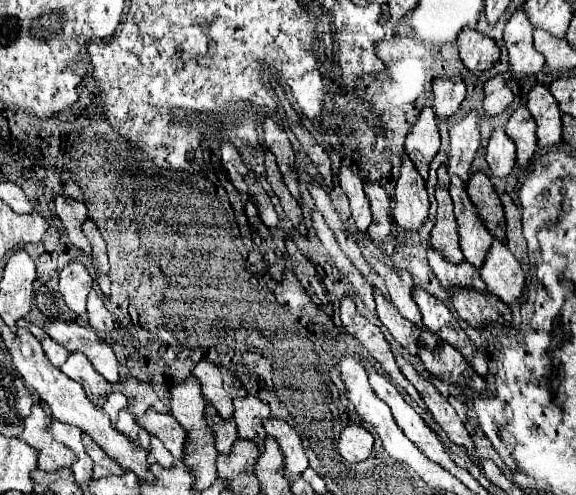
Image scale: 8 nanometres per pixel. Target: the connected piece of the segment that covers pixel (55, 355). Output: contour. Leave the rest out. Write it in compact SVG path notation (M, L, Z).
M31 325L31 329L29 329L37 339L39 339L39 343L43 345L43 351L45 351L45 355L47 355L47 359L55 365L55 367L61 367L65 361L67 361L67 357L69 357L69 351L65 349L65 347L61 347L59 343L55 343L41 327L37 327L37 325Z

